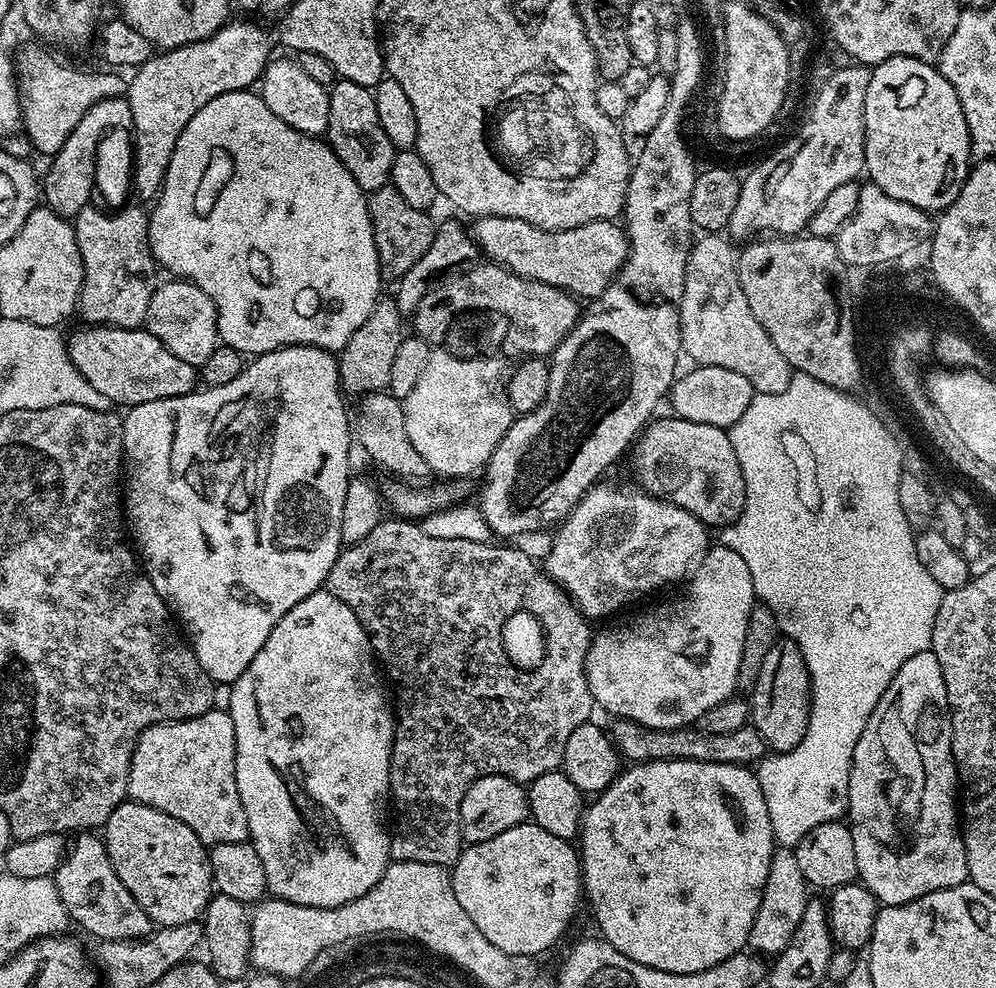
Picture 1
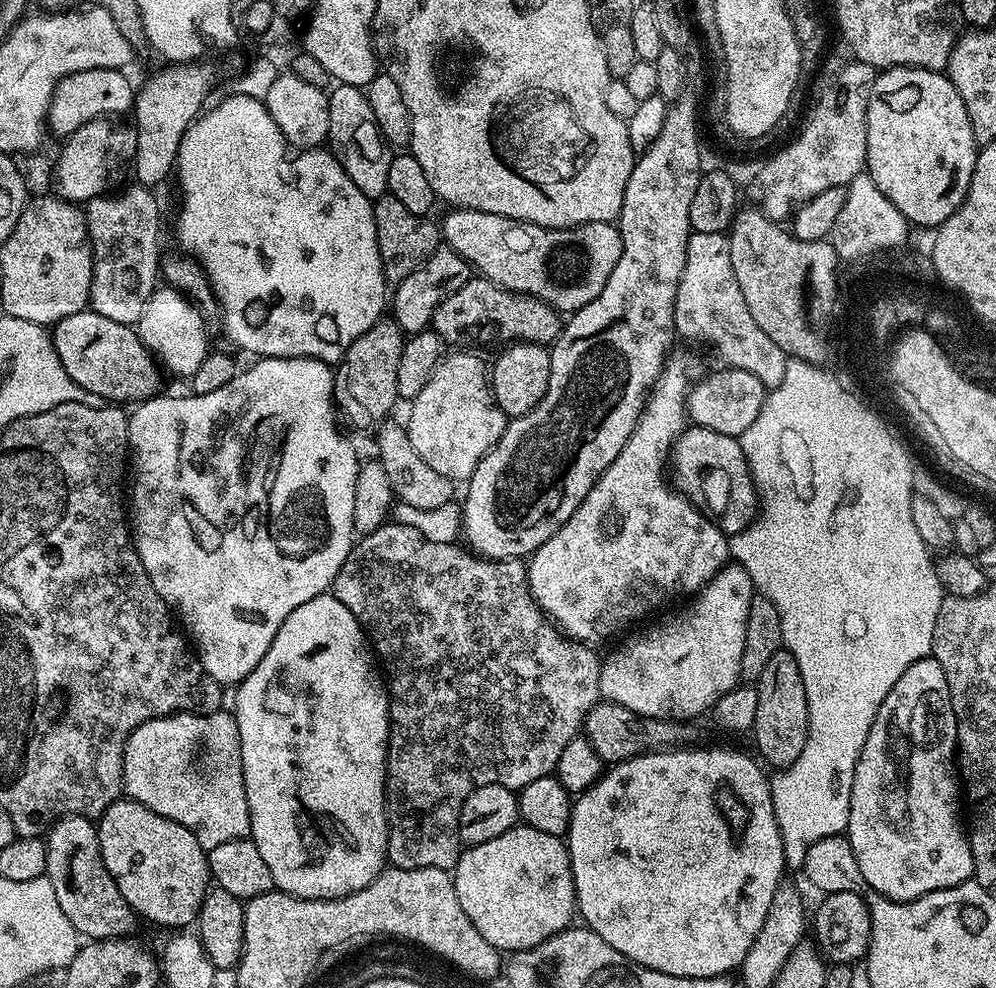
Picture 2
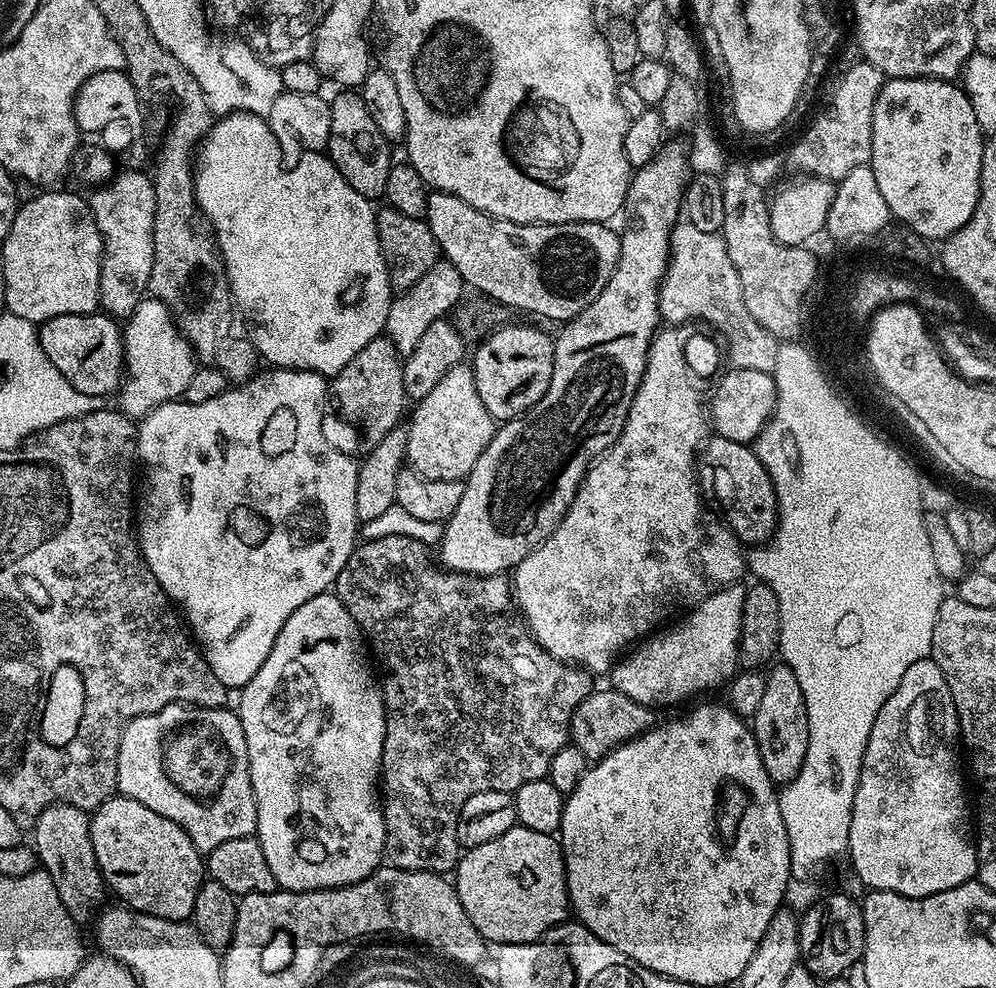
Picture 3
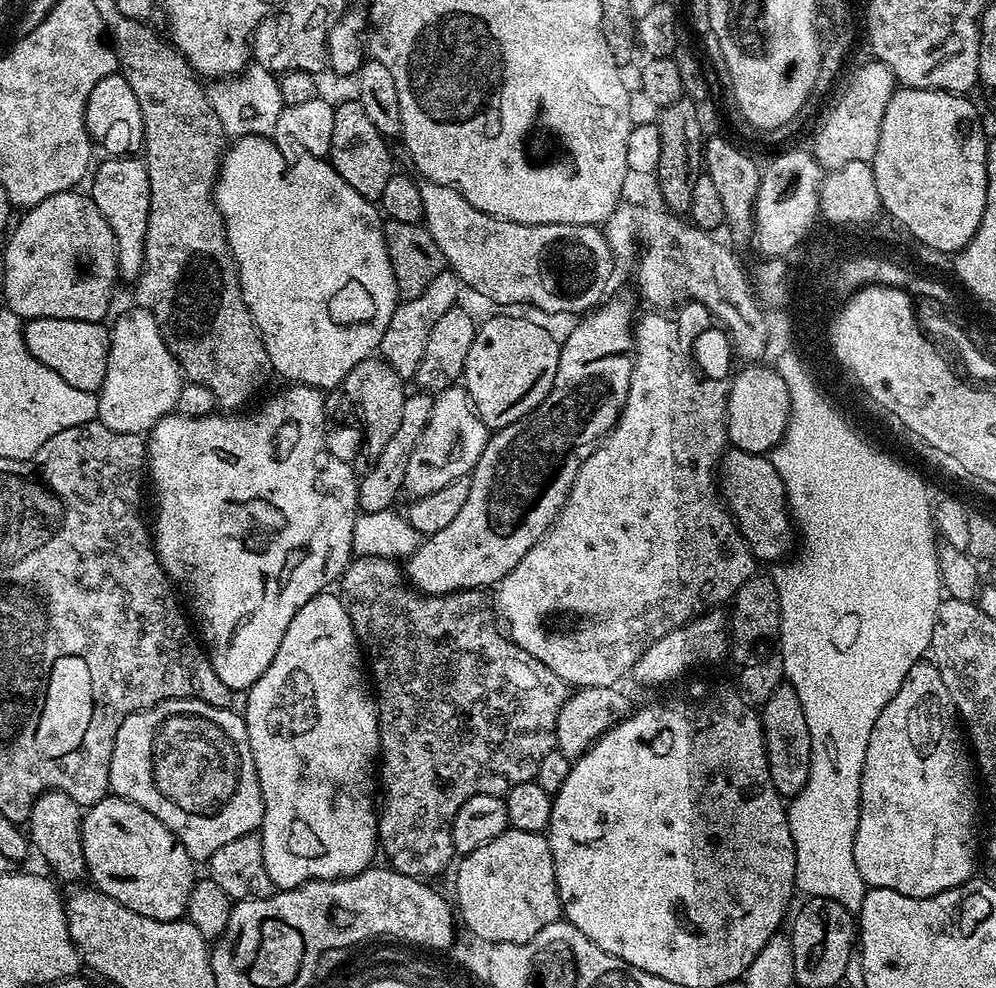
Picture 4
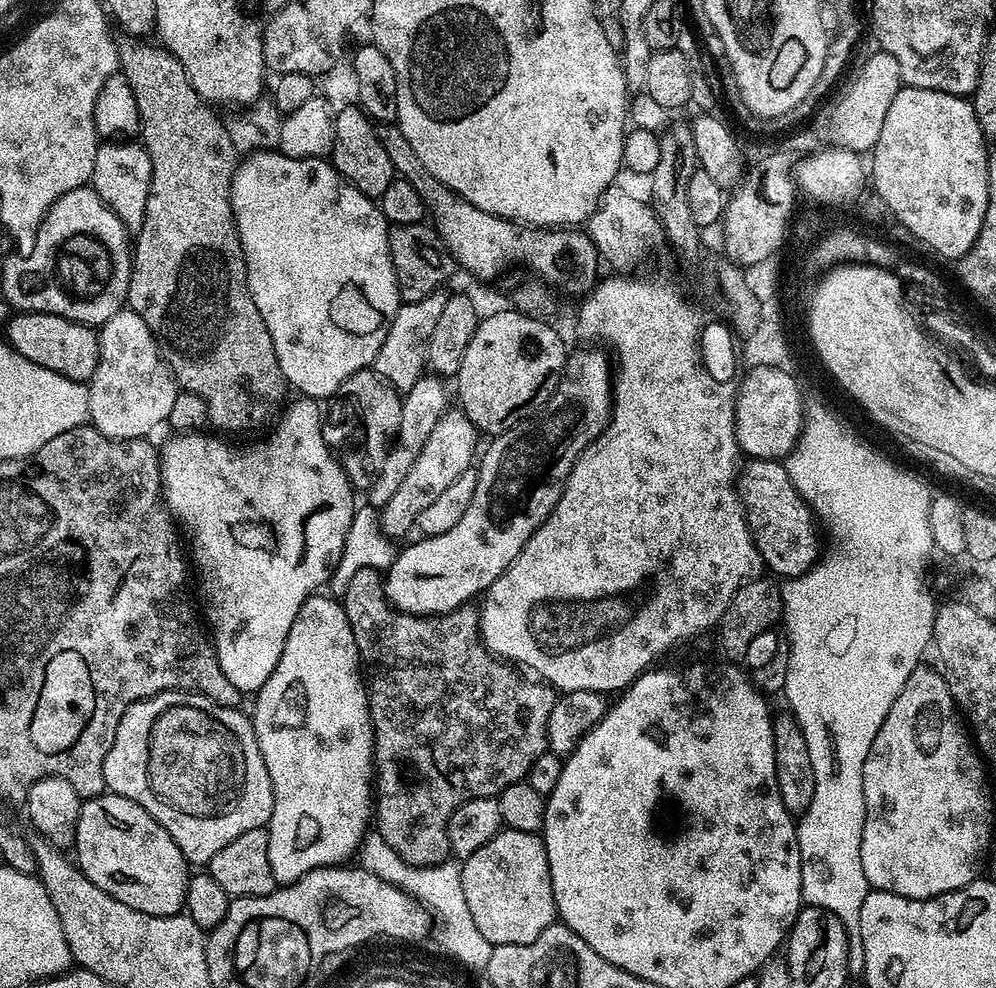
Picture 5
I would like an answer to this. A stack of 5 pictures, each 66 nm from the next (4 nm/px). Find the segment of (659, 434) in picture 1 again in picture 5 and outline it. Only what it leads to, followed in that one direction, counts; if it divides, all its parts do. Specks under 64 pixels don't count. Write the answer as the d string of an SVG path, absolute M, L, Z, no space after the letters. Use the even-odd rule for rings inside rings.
M749 459L739 473L738 491L765 569L777 572L772 574L780 578L801 576L811 570L822 556L820 536L816 533L818 520L802 494L798 494L794 482L790 482L787 467L778 460Z

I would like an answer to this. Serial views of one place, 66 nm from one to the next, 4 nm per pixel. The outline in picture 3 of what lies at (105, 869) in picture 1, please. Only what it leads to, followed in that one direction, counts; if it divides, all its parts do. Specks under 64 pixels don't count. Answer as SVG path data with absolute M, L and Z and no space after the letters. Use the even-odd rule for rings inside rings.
M51 804L37 818L35 832L34 851L43 871L54 882L54 890L58 890L58 898L62 898L66 910L77 921L83 922L88 915L93 915L92 908L101 907L100 899L106 893L104 875L94 858L94 842L90 842L89 813L78 806Z

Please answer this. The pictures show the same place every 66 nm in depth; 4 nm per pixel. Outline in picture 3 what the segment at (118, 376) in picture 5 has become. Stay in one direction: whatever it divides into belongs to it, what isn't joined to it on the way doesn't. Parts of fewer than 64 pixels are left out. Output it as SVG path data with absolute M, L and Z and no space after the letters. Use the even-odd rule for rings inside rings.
M155 298L141 300L126 317L122 335L126 375L118 389L119 411L129 418L142 418L159 404L183 397L190 378L194 378L198 361L167 306Z

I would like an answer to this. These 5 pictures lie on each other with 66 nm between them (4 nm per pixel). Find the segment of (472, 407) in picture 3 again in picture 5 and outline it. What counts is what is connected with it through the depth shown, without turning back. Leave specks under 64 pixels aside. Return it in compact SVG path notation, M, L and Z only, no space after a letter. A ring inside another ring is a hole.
M449 410L444 413L438 426L434 426L433 433L426 440L422 454L418 454L418 458L412 463L410 474L402 480L402 486L398 486L396 493L390 497L390 502L379 509L380 528L385 534L390 538L397 538L396 536L404 536L408 531L413 531L418 514L422 514L422 510L426 510L426 506L430 506L430 502L434 502L434 498L438 498L438 494L446 490L446 486L455 484L463 472L473 467L474 457L477 455L476 436L478 437L478 430L464 412Z

